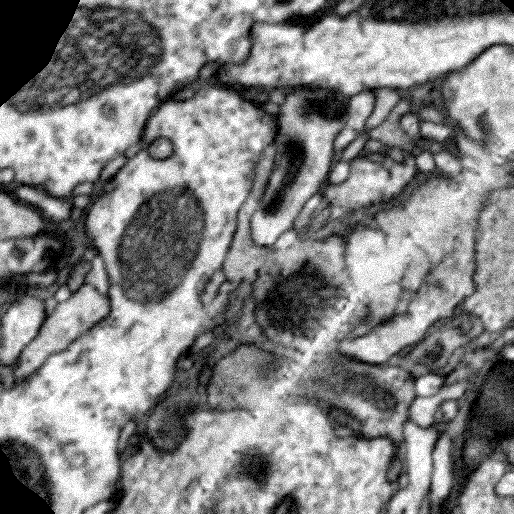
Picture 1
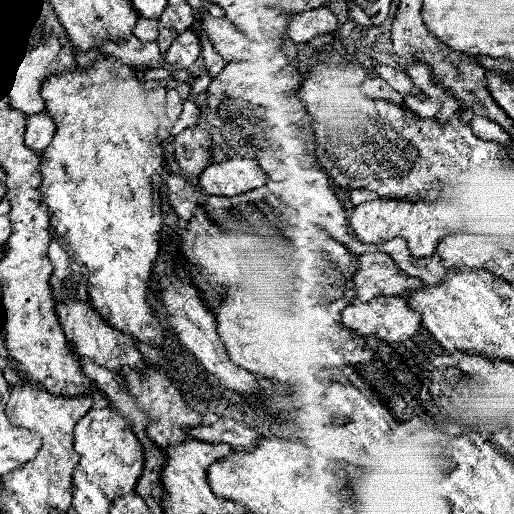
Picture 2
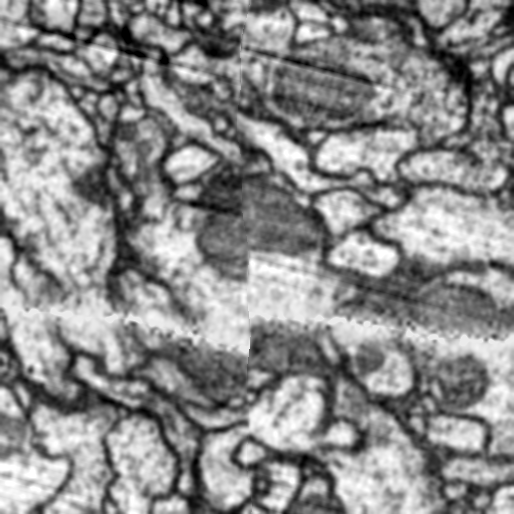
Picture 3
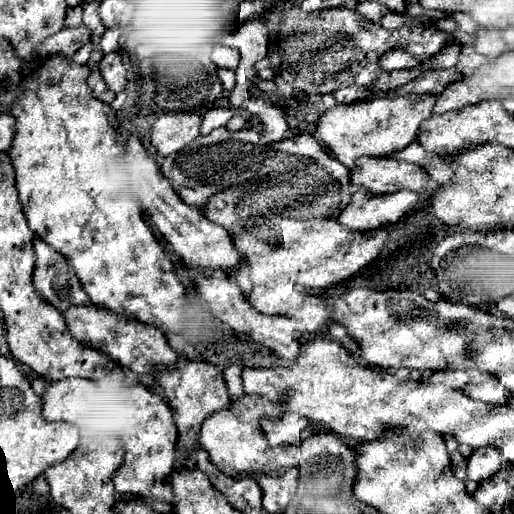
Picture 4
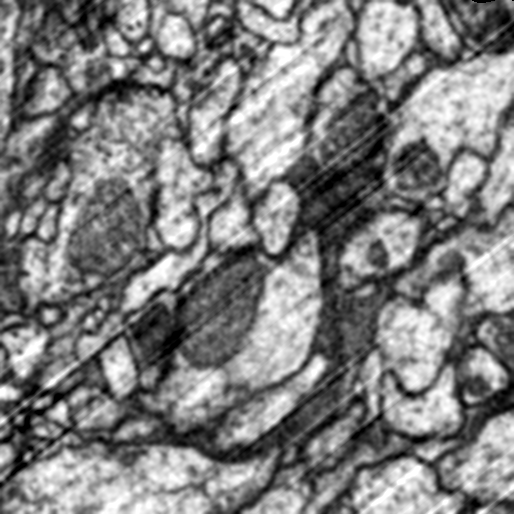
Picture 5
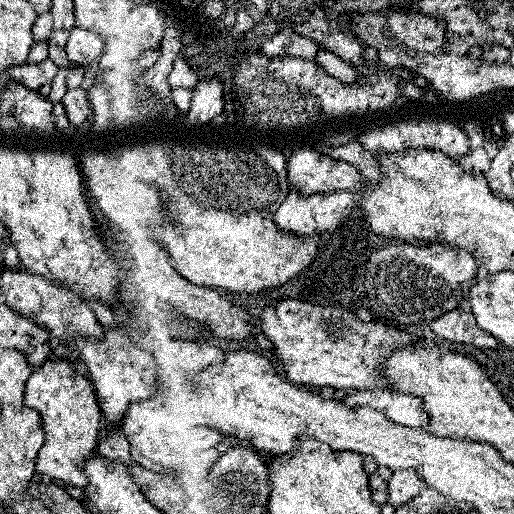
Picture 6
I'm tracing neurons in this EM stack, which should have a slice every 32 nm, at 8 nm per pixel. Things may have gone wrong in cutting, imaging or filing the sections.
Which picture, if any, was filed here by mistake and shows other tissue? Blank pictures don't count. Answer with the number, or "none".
1

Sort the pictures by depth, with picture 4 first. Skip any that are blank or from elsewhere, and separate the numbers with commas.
4, 6, 2, 5, 3

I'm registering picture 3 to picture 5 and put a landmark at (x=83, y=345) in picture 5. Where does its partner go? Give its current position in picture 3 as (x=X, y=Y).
(x=199, y=124)

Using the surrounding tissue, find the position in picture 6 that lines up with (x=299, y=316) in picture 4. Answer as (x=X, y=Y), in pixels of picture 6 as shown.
(x=229, y=324)

